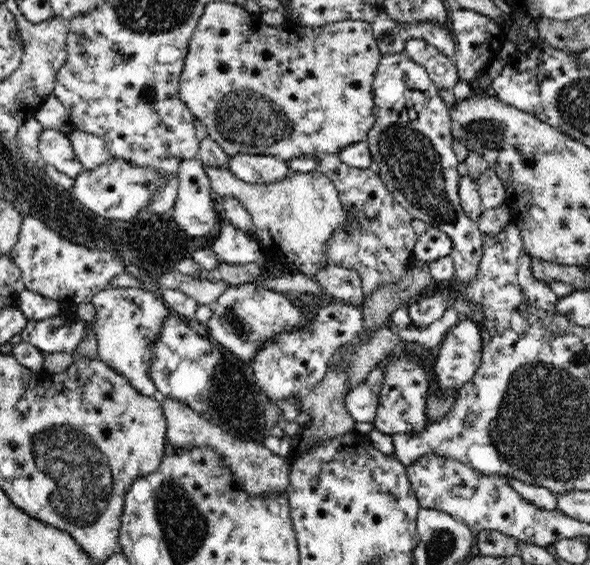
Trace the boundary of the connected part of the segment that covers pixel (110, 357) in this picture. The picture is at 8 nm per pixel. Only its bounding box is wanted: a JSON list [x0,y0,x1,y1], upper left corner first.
[93,288,169,398]

